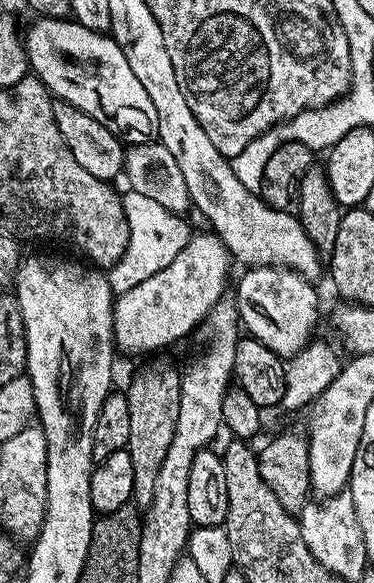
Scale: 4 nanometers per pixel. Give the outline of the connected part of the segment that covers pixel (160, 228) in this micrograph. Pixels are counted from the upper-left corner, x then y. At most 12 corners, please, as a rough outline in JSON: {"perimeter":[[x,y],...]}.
{"perimeter":[[140,192],[121,203],[129,247],[108,271],[114,295],[167,268],[191,229]]}

